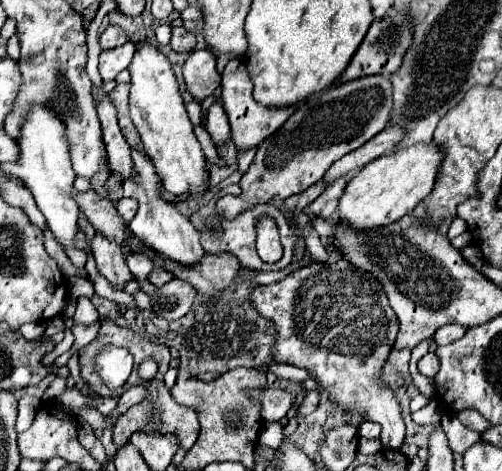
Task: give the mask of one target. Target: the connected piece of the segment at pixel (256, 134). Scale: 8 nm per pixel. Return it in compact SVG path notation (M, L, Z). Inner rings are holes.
M230 60L224 68L224 82L222 82L222 106L230 122L230 134L232 142L236 144L238 150L250 150L260 146L272 132L276 132L286 118L294 112L294 108L286 110L268 110L266 106L254 102L252 98L252 82L250 76L246 74L246 66L242 60Z

